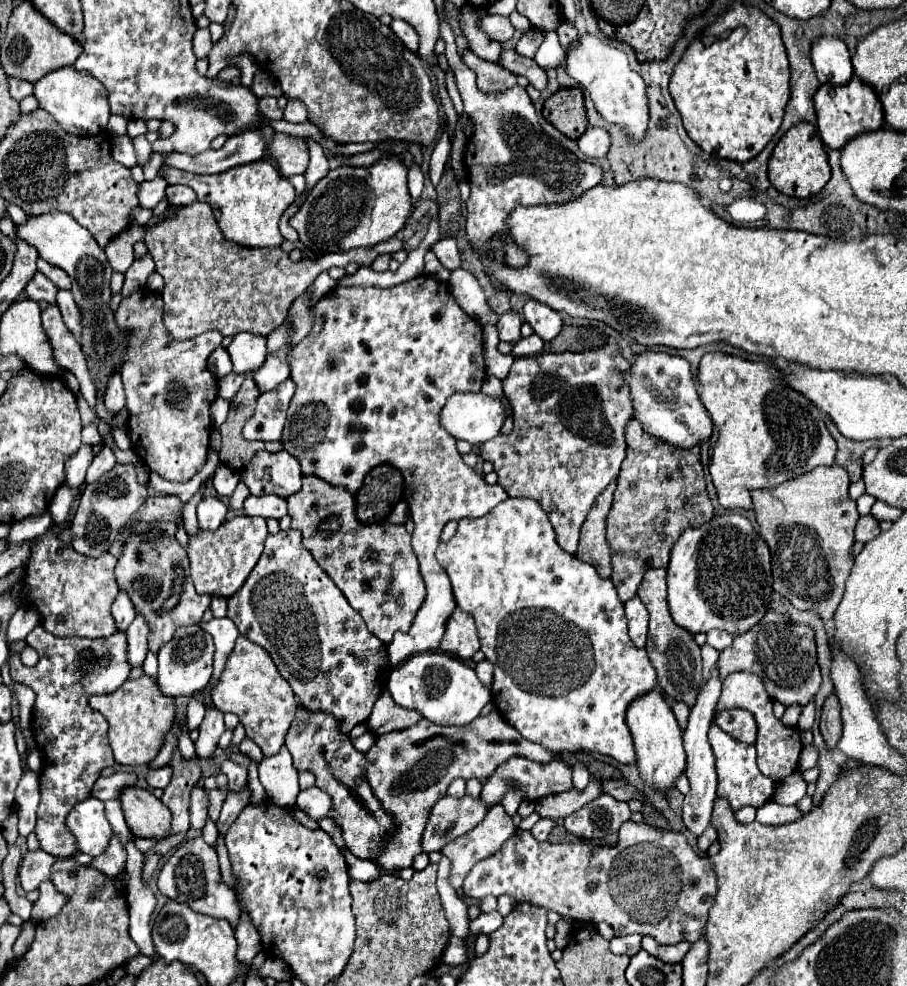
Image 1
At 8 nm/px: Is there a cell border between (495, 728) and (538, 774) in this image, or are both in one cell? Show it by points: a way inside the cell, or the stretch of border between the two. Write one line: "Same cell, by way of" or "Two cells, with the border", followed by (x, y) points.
Two cells, with the border (481, 782), (488, 775), (491, 775), (498, 768), (498, 765), (501, 765), (513, 756), (529, 757), (531, 760), (539, 761), (540, 763), (564, 760)

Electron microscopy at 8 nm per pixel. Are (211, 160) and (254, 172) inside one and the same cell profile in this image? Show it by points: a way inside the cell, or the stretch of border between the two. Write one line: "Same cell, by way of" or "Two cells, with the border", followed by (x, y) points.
Two cells, with the border (164, 165), (195, 174), (217, 175), (232, 169), (232, 167), (239, 167), (240, 165), (253, 163), (264, 158)

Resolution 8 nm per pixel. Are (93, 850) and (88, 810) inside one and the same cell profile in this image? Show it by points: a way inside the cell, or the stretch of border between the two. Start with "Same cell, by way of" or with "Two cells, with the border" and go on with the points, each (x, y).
Same cell, by way of (99, 846)

